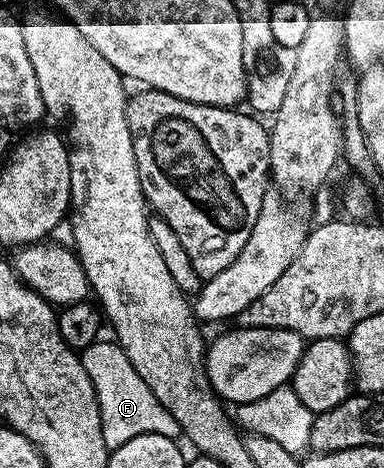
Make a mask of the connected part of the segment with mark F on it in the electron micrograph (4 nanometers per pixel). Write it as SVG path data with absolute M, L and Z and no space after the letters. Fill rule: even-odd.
M98 342L80 353L83 366L95 386L95 394L101 411L103 426L103 442L107 442L110 450L123 446L123 442L131 442L131 438L139 438L139 434L163 434L174 438L182 435L179 422L171 418L169 411L151 394L147 382L139 378L135 366L127 358L120 344Z

